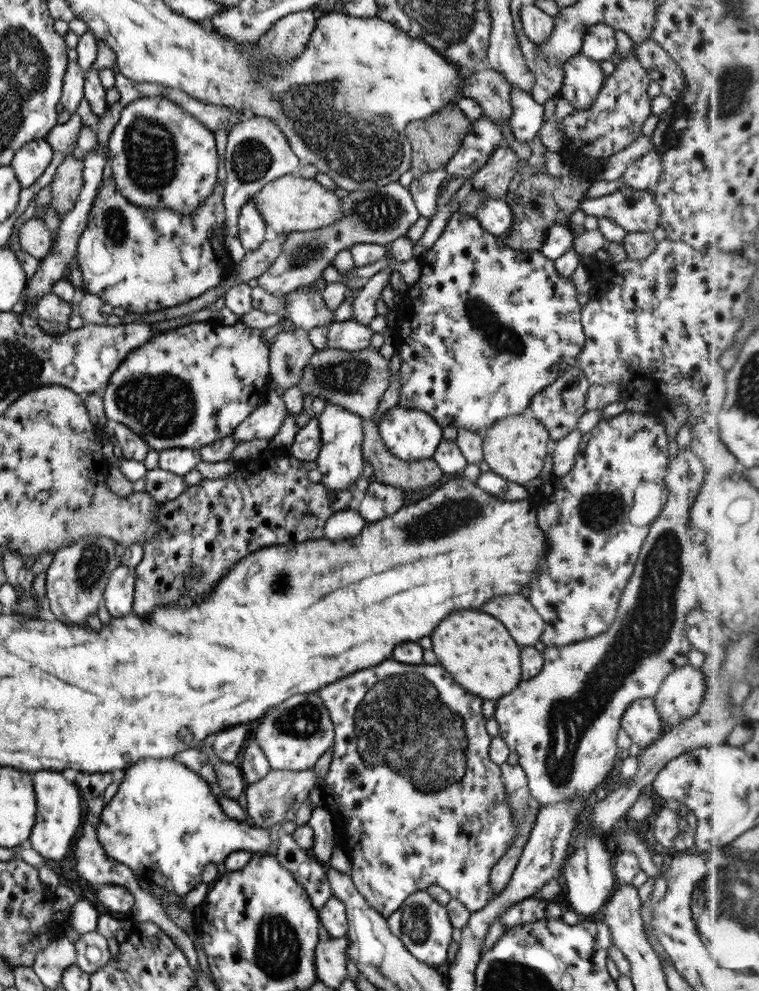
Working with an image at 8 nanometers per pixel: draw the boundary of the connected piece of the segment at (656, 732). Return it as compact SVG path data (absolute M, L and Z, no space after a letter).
M640 698L632 702L622 715L621 728L642 749L651 745L666 731L653 698Z

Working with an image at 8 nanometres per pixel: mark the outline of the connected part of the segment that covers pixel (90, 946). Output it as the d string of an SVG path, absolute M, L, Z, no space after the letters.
M87 932L74 942L76 962L84 972L92 974L107 965L112 958L107 938L99 932Z

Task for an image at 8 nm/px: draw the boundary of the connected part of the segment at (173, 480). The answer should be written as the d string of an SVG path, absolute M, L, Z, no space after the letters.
M161 469L147 470L145 491L152 495L159 503L178 498L186 489L187 482L183 476Z

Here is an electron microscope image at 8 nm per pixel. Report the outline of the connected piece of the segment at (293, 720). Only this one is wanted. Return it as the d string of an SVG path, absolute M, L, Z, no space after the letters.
M318 692L290 696L282 704L270 709L261 720L254 738L266 755L271 770L313 769L318 758L333 745L333 723Z

